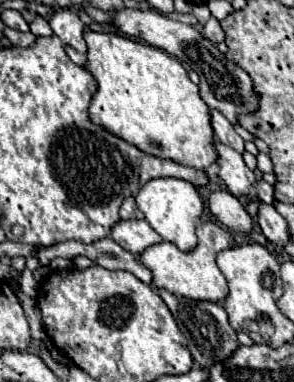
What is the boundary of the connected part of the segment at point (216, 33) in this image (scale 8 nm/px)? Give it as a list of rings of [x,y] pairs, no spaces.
[[[213,16],[209,18],[209,22],[203,26],[203,36],[205,36],[207,40],[215,42],[215,44],[219,44],[219,42],[225,40],[225,32],[221,30],[221,24],[219,24],[217,18],[213,18]]]

